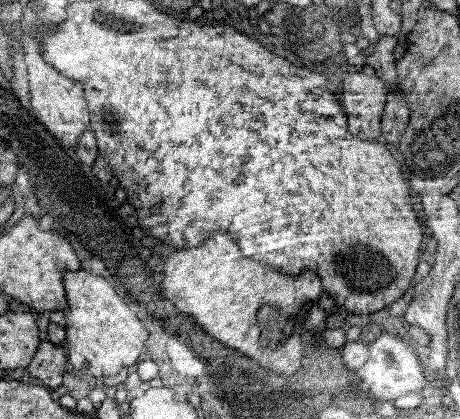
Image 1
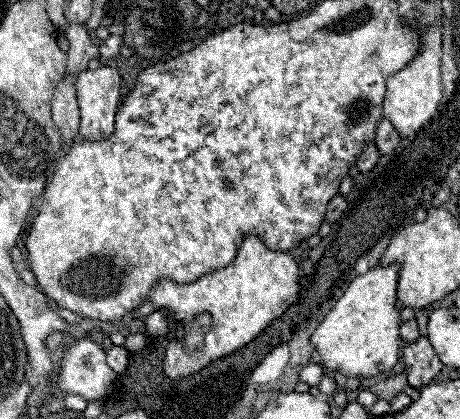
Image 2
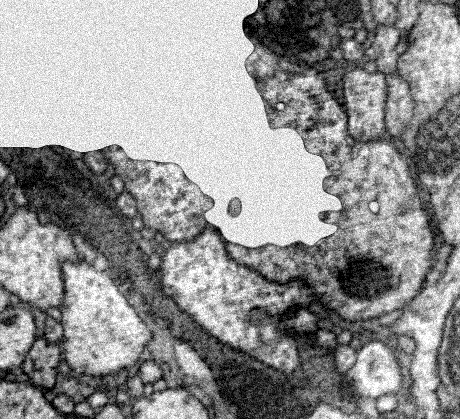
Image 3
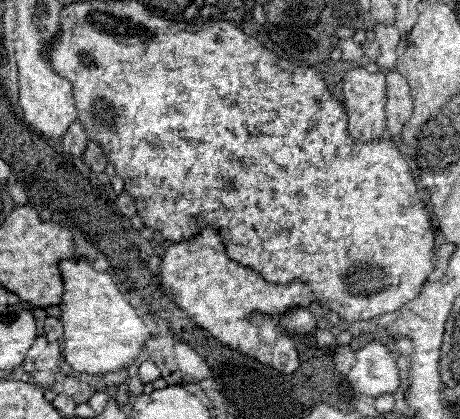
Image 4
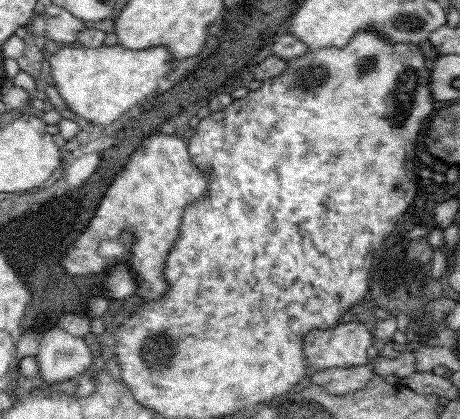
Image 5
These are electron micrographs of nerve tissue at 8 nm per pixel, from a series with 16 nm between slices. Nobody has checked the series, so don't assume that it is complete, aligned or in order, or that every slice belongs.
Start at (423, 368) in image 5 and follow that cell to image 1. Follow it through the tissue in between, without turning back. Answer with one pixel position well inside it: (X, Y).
(388, 23)

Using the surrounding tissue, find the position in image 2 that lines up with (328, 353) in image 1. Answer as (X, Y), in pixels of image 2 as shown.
(140, 357)

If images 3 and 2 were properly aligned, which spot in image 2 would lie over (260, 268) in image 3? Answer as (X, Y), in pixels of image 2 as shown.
(202, 270)

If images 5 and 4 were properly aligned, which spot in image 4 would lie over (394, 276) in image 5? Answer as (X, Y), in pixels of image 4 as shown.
(298, 37)

